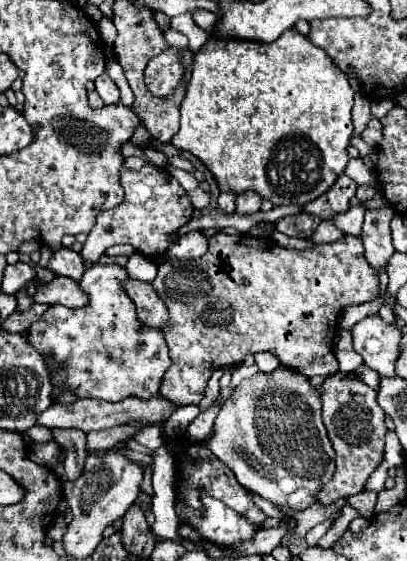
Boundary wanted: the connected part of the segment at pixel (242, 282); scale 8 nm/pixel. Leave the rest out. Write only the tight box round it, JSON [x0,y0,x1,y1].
[153,233,381,405]

